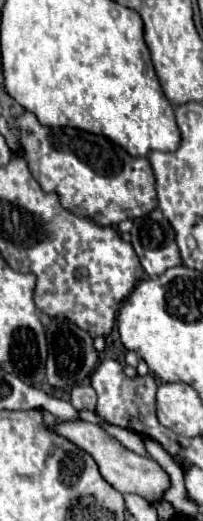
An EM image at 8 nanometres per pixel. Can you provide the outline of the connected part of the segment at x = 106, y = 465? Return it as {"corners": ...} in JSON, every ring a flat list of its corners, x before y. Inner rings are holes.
{"corners":[[70,420,70,422,56,422,52,430,70,440,72,444,76,444,78,448,82,448,84,452,88,452,96,460,102,478,122,494,134,492,144,496,148,502,158,502,162,492,170,486,168,474,152,458,136,456,134,452,128,452,128,448,120,448,120,444,116,444,116,440,112,440,112,436,108,436,98,424,90,424,84,420]]}

